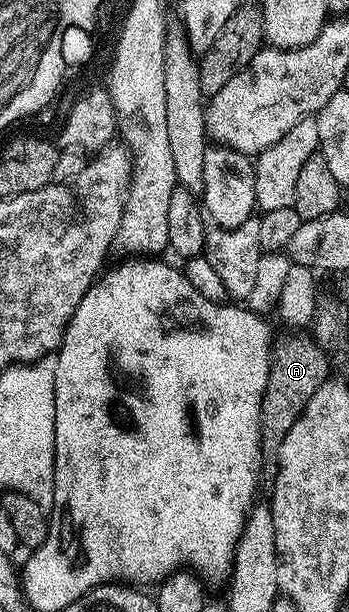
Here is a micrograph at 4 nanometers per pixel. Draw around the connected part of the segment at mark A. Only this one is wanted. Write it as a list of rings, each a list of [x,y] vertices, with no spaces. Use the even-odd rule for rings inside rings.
[[[290,332],[287,338],[273,343],[270,355],[270,371],[268,384],[262,397],[260,412],[260,428],[262,429],[262,458],[274,460],[278,457],[280,444],[284,444],[284,436],[288,436],[288,428],[296,424],[296,420],[304,412],[308,400],[312,400],[312,392],[320,388],[331,377],[330,364],[326,360],[327,351],[319,346],[313,337],[302,332]]]

